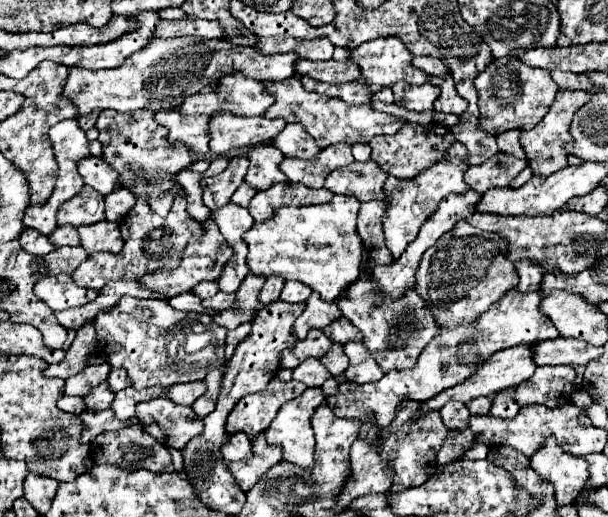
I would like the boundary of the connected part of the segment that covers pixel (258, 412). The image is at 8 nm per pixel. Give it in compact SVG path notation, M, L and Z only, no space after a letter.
M272 379L264 391L246 395L234 405L226 419L226 433L232 435L234 431L244 431L250 439L258 433L264 433L270 427L274 415L280 411L280 407L286 401L302 395L304 391L304 383L284 383L280 379Z

